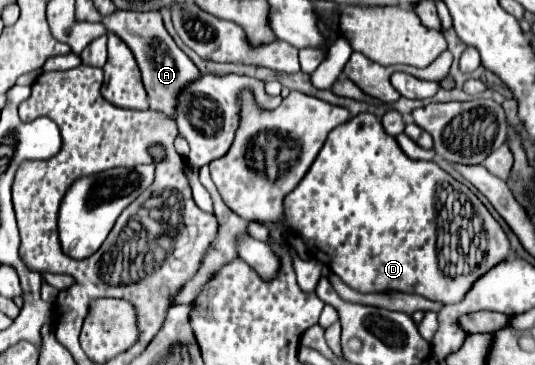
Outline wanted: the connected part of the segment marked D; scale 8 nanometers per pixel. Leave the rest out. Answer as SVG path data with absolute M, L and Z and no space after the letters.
M358 114L348 124L332 130L320 156L314 160L312 168L284 200L284 224L266 224L268 228L282 228L300 234L308 246L310 258L330 266L330 270L344 280L350 288L358 292L410 292L424 296L432 302L440 304L456 304L466 292L474 286L474 282L492 270L496 264L510 258L510 242L500 228L500 224L492 218L492 214L484 208L484 204L476 204L476 212L484 220L488 248L484 254L484 264L474 268L468 276L458 276L452 280L450 276L440 276L440 268L436 268L436 186L444 184L448 174L436 164L428 160L412 160L404 156L398 148L394 136L388 136L374 114Z

